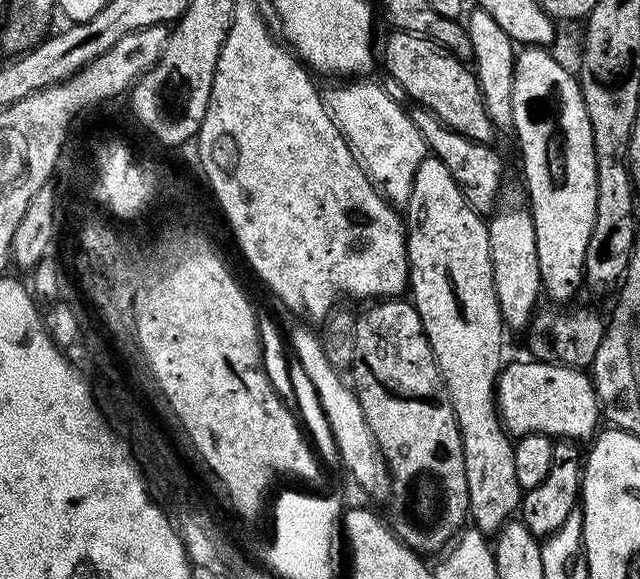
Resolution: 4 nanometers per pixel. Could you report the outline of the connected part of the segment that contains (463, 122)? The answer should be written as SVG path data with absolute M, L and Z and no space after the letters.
M397 29L389 32L391 35L386 39L386 48L382 51L382 59L386 62L386 71L414 98L413 102L419 107L426 107L432 114L456 133L464 137L474 139L477 143L490 143L496 128L485 109L485 101L482 99L481 89L478 85L478 76L463 60L445 51L440 45L428 41L419 35L404 33Z

